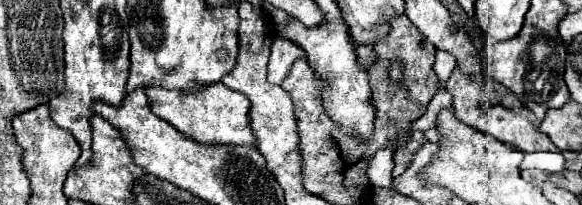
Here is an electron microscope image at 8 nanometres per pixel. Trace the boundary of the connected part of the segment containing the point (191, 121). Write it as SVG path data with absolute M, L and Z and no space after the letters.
M222 82L208 86L196 94L180 94L176 90L162 90L162 88L146 88L148 102L152 112L172 124L178 132L186 138L202 144L202 146L216 146L216 144L230 144L230 146L250 146L256 148L256 136L248 126L248 110L250 100L242 92L234 92Z

